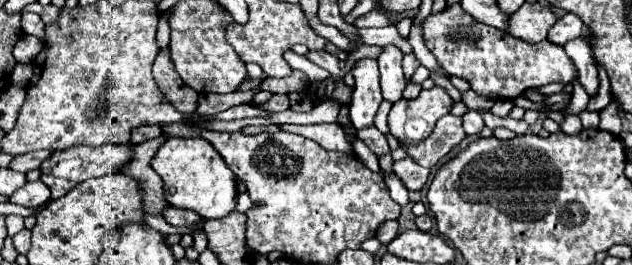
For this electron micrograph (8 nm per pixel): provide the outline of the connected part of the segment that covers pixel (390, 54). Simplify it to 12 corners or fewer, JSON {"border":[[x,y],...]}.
{"border":[[387,45],[379,55],[381,91],[391,103],[407,87],[403,53]]}

